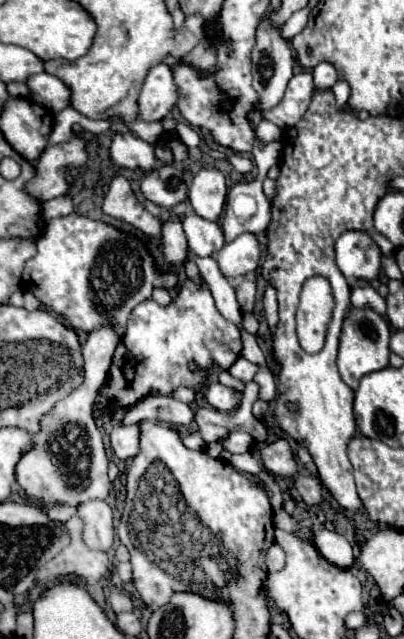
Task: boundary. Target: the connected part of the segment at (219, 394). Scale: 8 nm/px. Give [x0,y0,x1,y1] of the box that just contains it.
[205,383,243,411]

